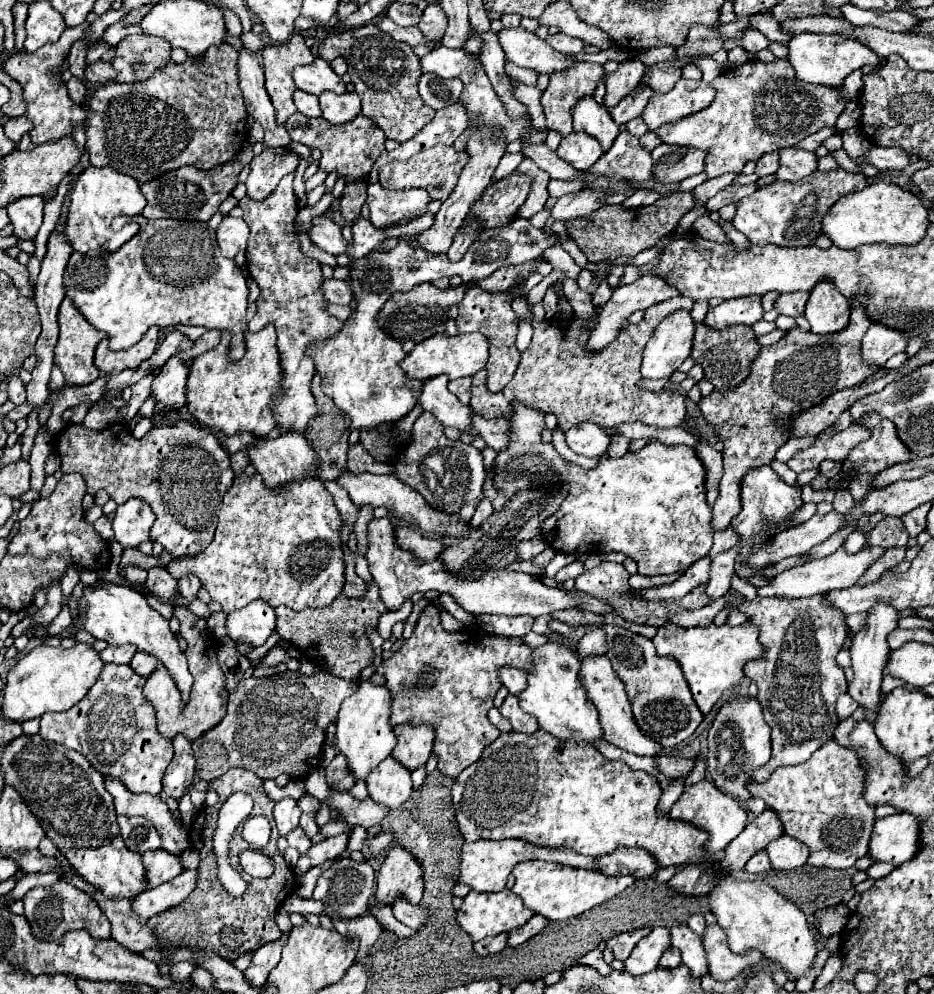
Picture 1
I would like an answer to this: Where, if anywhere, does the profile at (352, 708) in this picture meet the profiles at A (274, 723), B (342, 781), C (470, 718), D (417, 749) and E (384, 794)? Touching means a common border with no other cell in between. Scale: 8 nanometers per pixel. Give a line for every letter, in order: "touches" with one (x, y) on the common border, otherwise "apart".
A: touches (345, 699)
B: touches (347, 766)
C: touches (389, 705)
D: touches (396, 740)
E: touches (376, 766)

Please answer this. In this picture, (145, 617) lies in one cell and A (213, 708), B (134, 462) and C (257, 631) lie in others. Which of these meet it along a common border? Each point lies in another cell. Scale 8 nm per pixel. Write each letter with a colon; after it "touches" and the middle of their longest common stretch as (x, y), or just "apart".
A: touches (175, 681)
B: apart
C: apart

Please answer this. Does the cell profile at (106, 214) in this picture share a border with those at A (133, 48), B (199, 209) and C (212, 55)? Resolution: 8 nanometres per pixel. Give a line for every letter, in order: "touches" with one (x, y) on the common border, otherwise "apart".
A: apart
B: touches (143, 196)
C: touches (117, 170)

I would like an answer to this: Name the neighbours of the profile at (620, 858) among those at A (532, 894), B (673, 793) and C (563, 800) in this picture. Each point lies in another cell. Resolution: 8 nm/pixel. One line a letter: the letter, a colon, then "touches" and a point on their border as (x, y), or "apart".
A: touches (617, 876)
B: apart
C: touches (633, 847)

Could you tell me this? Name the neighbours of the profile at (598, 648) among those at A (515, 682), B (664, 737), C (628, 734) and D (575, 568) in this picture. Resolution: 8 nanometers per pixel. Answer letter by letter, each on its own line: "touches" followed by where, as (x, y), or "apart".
A: apart
B: touches (606, 638)
C: touches (588, 655)
D: apart

